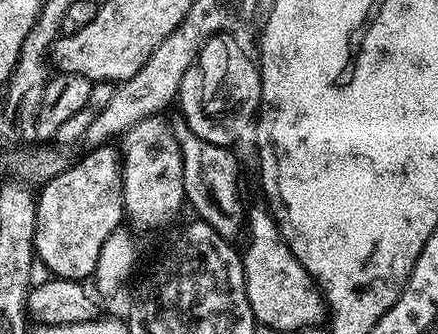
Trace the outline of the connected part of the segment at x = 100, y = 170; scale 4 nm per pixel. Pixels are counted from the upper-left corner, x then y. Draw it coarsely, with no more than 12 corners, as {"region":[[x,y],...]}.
{"region":[[118,151],[66,165],[37,194],[33,248],[92,279],[126,217]]}

